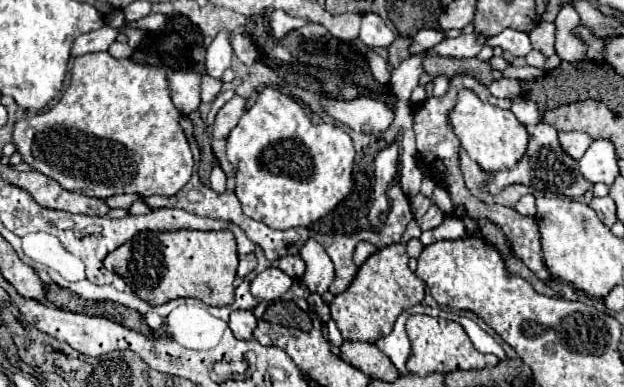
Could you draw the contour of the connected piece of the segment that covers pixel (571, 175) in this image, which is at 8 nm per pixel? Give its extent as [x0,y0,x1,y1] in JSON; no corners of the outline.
[488,123,592,199]

